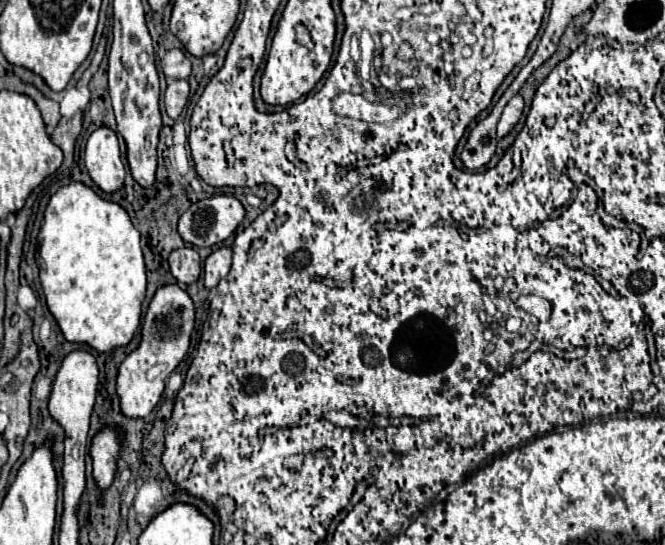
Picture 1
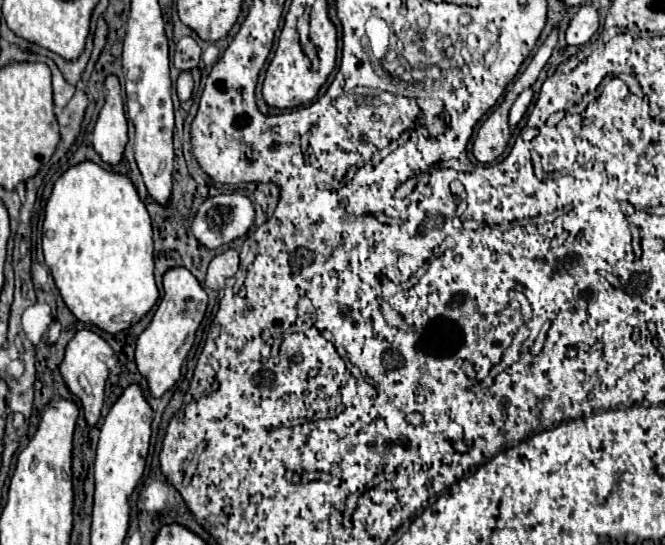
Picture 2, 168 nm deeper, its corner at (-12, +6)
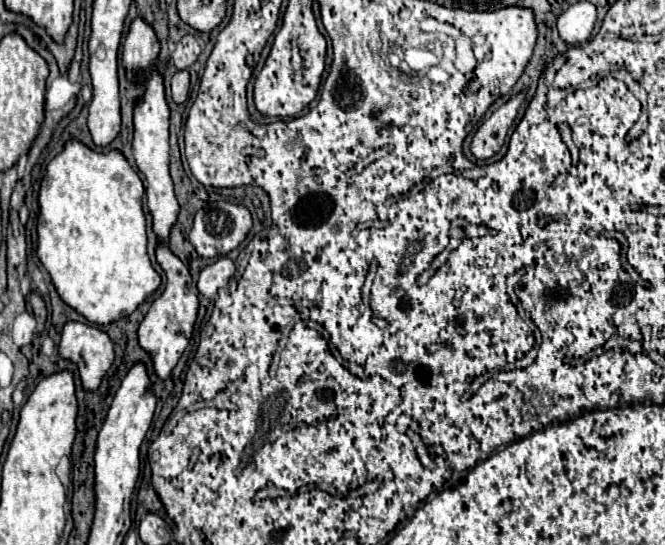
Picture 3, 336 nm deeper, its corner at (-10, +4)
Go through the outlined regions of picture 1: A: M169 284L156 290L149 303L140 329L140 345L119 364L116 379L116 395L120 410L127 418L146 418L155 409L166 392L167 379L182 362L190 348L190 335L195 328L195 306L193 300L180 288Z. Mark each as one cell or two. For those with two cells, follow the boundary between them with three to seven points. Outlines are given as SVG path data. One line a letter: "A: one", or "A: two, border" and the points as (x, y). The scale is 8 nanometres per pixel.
A: one

